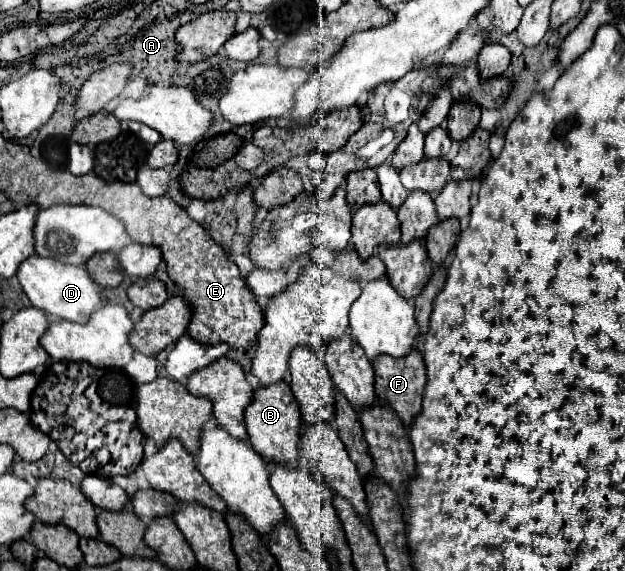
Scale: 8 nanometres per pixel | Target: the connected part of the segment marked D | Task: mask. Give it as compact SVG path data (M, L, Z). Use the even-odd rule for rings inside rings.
M31 255L25 259L19 269L17 269L17 279L27 293L29 301L43 309L45 313L57 317L57 319L67 319L75 323L85 323L89 315L99 307L101 303L101 287L89 277L85 267L75 267L75 265L65 265L55 259L45 259Z

